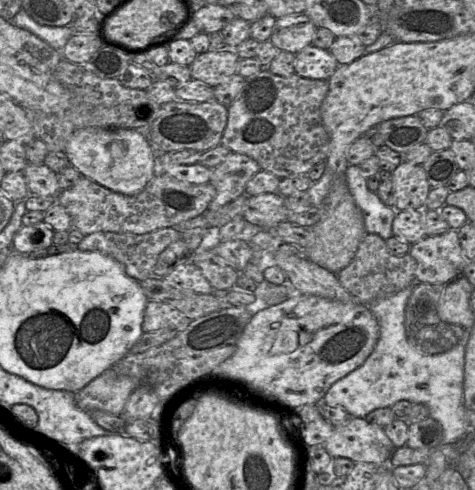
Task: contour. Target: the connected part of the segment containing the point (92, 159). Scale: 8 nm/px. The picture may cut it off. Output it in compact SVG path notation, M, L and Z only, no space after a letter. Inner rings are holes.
M78 128L64 150L71 166L101 186L128 196L141 192L155 175L156 151L142 130Z

